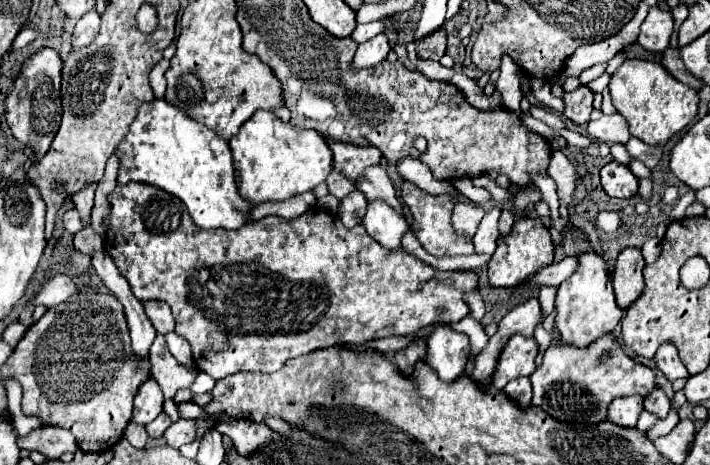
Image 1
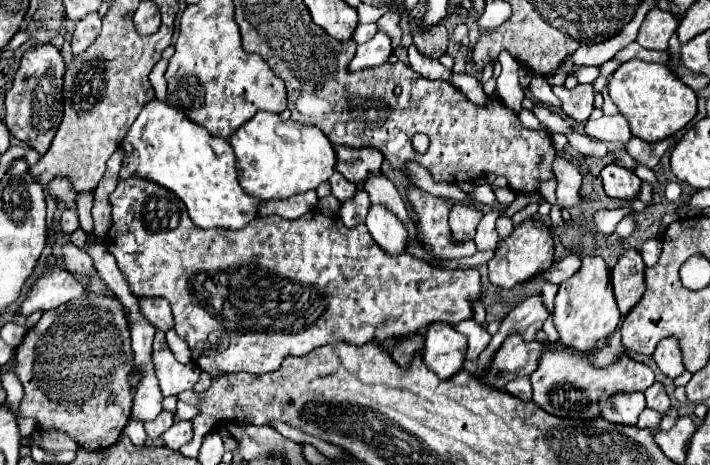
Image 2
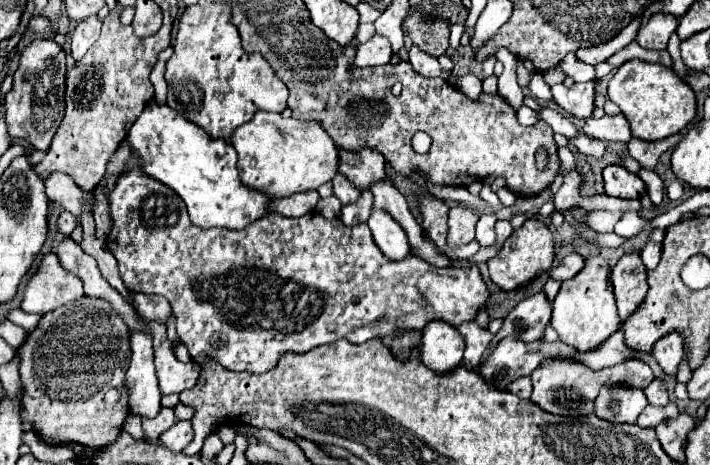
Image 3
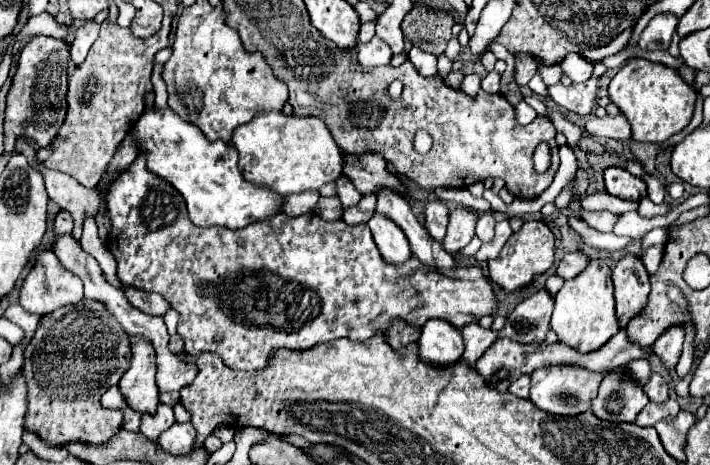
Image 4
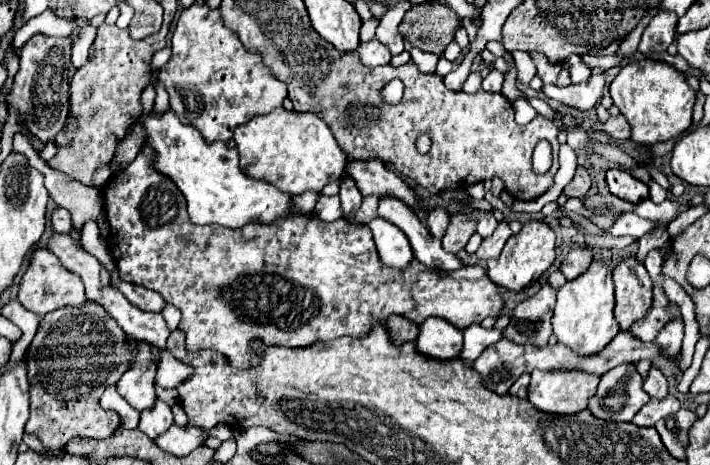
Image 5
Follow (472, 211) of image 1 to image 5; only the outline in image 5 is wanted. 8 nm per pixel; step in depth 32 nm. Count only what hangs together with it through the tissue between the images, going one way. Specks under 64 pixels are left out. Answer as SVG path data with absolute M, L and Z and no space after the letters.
M456 212L456 214L452 214L448 230L446 230L444 238L442 238L442 248L446 252L456 254L468 244L470 236L474 232L476 232L476 220L466 212Z

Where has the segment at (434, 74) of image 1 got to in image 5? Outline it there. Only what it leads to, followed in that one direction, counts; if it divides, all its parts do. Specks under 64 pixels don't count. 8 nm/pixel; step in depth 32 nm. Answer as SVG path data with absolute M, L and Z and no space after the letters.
M412 48L412 50L410 50L410 58L412 58L412 62L418 66L420 72L424 72L424 74L434 74L434 72L436 72L438 56L434 56L432 53L422 52L422 50L418 50L418 48Z

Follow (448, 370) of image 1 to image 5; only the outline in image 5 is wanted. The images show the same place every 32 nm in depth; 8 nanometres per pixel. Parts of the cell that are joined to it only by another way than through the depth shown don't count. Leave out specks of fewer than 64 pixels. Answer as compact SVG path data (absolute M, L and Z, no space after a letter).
M428 318L420 326L416 348L420 354L434 360L454 360L462 350L462 332L446 320Z

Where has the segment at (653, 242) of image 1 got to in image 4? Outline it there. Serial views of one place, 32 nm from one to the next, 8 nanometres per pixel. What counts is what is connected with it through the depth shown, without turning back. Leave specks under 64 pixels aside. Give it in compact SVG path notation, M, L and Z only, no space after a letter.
M650 246L650 248L646 248L644 252L642 252L642 262L644 262L644 266L646 266L646 270L652 274L652 272L656 272L656 268L658 268L658 260L662 260L662 248L660 246Z

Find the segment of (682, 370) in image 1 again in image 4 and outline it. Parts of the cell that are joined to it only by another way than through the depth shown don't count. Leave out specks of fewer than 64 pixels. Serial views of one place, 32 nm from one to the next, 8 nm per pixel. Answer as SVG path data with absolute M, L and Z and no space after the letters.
M670 328L652 346L654 354L662 360L666 370L676 368L676 364L680 360L680 354L682 354L682 342L684 342L684 330L682 328Z

